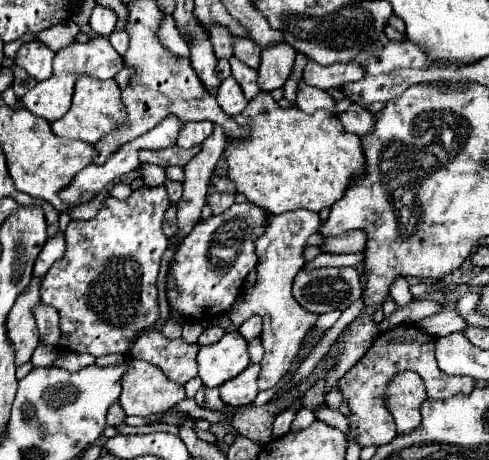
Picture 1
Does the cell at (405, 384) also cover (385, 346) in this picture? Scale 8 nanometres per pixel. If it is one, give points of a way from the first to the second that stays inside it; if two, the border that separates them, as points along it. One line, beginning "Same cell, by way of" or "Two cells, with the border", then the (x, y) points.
Two cells, with the border (397, 436), (395, 421), (387, 404), (387, 392), (389, 386), (393, 383), (394, 377), (408, 371), (417, 373), (424, 380), (428, 399)

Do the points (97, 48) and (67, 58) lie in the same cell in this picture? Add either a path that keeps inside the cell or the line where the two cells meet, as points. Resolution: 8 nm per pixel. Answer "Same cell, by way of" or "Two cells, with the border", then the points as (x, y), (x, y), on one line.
Same cell, by way of (82, 51)

